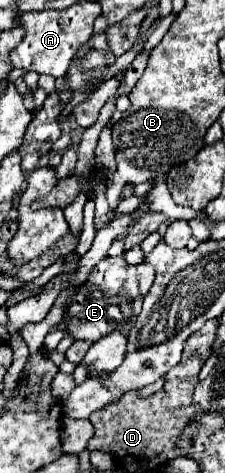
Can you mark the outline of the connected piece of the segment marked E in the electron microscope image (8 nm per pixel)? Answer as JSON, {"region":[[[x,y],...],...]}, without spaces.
{"region":[[[104,257],[98,261],[86,283],[78,287],[66,305],[64,331],[74,341],[98,341],[114,331],[128,333],[142,309],[142,299],[154,281],[154,267],[148,263],[128,265],[124,257]]]}

